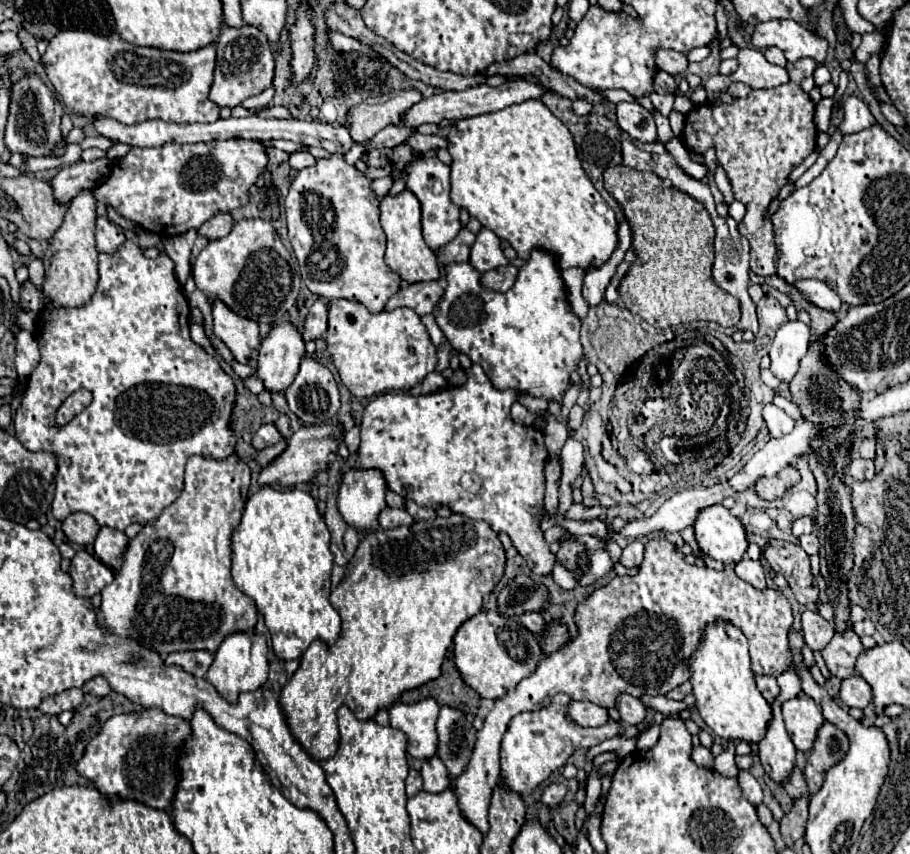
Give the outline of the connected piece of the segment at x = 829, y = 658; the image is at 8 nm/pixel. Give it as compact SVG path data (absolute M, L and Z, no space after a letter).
M834 630L832 640L828 642L828 646L822 650L822 656L826 660L828 670L838 676L838 678L850 678L854 674L854 664L856 658L864 652L864 646L860 642L860 636L852 630L844 630L838 632Z

